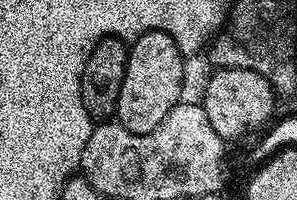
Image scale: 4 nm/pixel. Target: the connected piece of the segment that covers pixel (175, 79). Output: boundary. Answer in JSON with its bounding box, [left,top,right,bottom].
[115,32,186,134]

